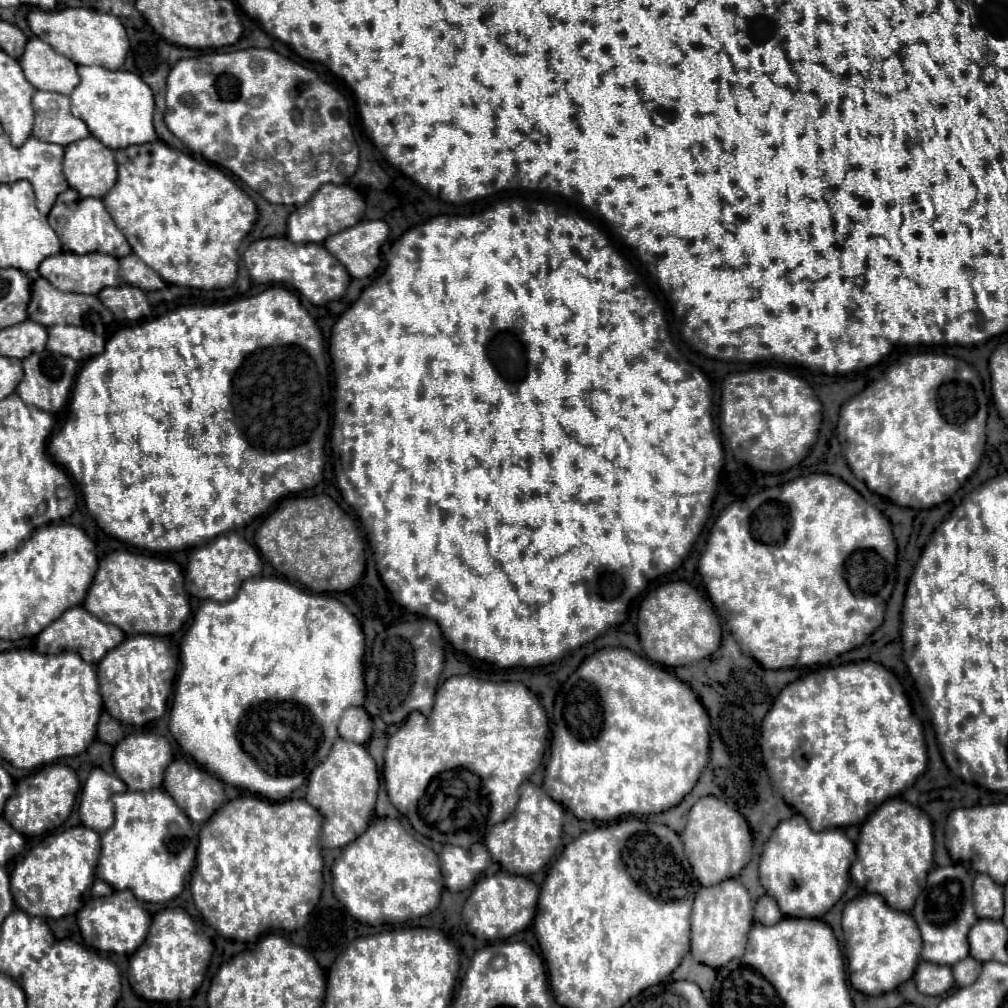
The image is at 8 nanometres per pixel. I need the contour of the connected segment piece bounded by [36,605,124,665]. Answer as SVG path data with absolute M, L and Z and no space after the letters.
M84 607L68 609L60 619L52 621L38 637L36 637L36 651L38 653L56 653L56 651L76 651L86 663L96 665L108 651L118 647L124 641L124 633L116 625L102 623Z

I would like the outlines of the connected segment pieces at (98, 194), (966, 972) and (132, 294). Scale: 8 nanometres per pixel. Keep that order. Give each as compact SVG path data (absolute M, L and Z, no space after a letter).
M92 135L74 141L64 153L64 175L68 185L82 197L102 199L118 177L114 151Z
M972 957L962 959L960 963L952 965L952 973L954 973L956 985L960 985L960 987L972 985L976 981L980 969L982 969L982 963L976 963L976 959L972 959Z
M132 285L106 287L98 293L100 301L116 315L116 319L139 322L151 316L146 293Z

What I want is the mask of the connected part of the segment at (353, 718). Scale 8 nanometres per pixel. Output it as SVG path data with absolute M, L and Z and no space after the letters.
M348 707L338 723L338 733L342 739L354 743L366 743L372 733L372 719L364 707Z

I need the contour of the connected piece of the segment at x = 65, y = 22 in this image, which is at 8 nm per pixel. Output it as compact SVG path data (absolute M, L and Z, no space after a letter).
M68 7L62 11L32 9L26 19L38 39L48 43L56 53L72 59L76 65L100 65L108 69L120 69L130 49L124 25L118 17L108 13L98 13L84 7Z

